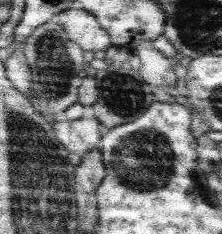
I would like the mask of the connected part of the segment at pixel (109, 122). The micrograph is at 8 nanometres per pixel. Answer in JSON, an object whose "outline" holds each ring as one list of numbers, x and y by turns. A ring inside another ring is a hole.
{"outline":[[106,61,105,69,98,69,93,75,96,82,98,97,92,104,94,119,104,125,106,129,112,129,120,123,128,123,129,120,136,119,142,111,146,111,150,104,154,102,154,94,149,85,140,79,138,72,131,69,118,67,114,69,110,61]]}

